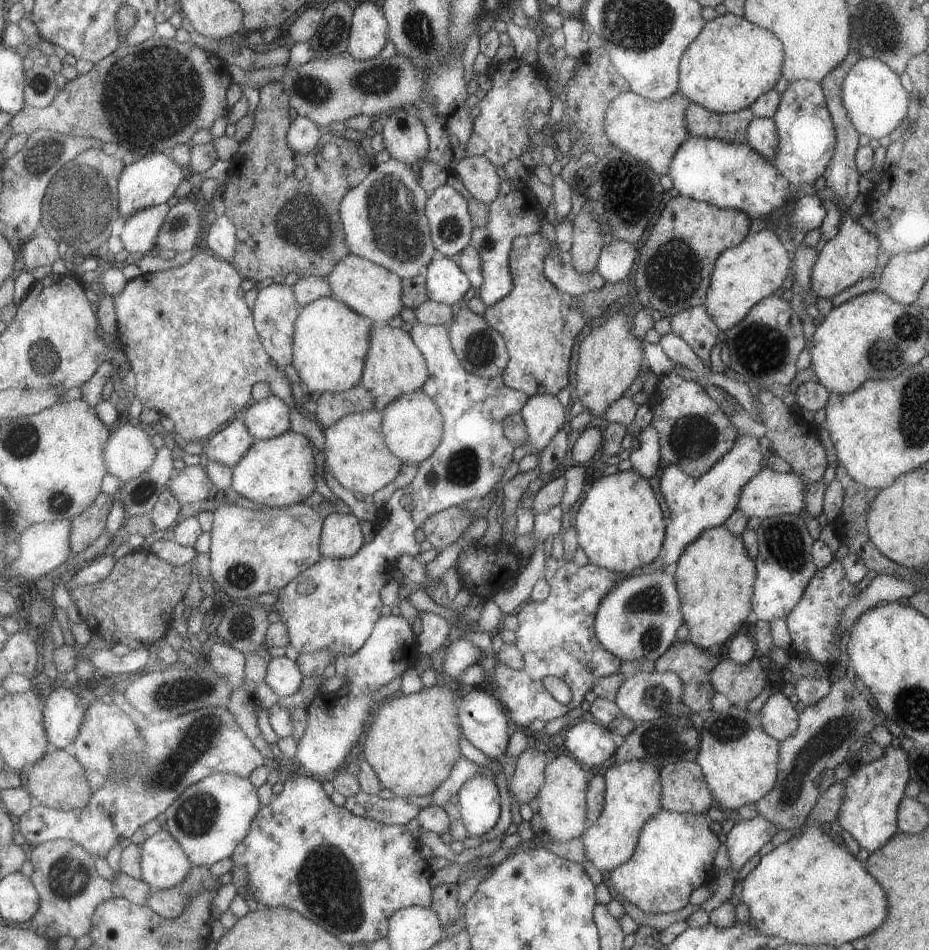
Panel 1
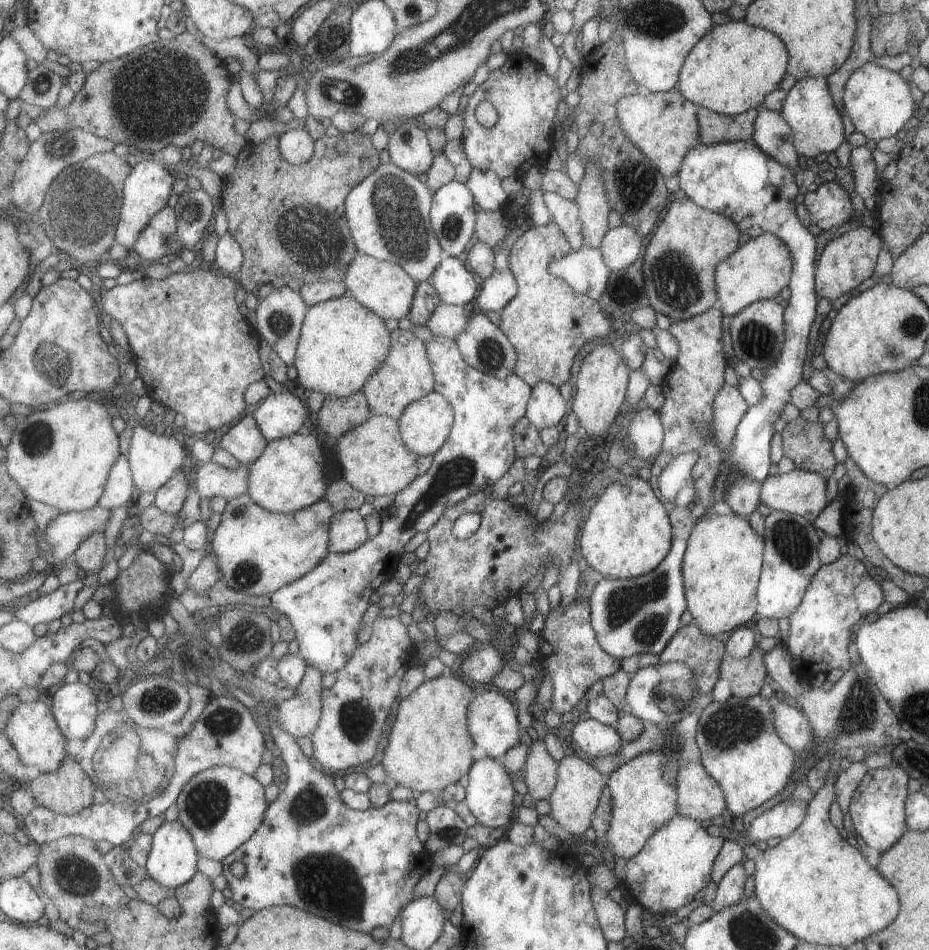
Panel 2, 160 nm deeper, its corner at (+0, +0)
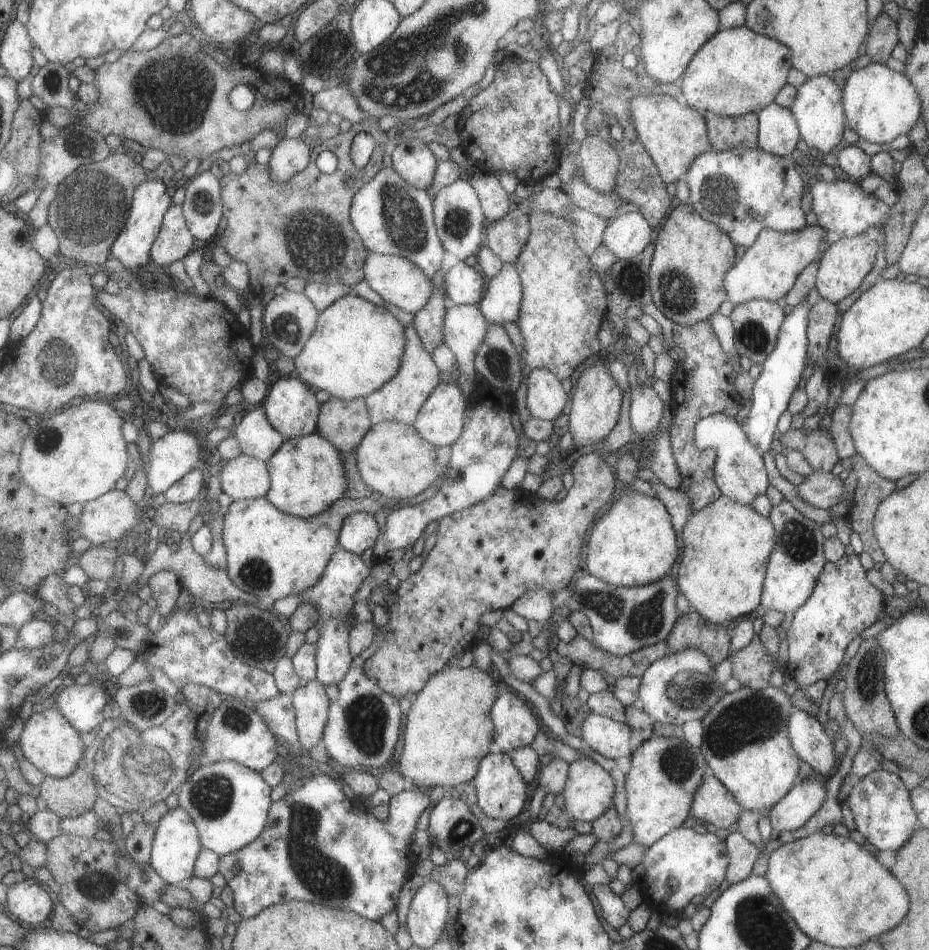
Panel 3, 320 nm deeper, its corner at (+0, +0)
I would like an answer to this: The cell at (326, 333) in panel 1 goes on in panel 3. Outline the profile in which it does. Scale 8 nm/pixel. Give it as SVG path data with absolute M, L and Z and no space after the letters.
M347 295L334 302L319 317L315 334L305 350L294 360L294 374L303 378L313 390L326 390L333 397L345 400L367 398L396 374L403 356L403 326L391 312L358 295Z

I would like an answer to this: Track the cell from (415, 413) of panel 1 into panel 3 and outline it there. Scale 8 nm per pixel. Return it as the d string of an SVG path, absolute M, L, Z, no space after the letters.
M441 381L419 409L413 424L416 433L433 446L452 445L461 434L468 400L453 381Z

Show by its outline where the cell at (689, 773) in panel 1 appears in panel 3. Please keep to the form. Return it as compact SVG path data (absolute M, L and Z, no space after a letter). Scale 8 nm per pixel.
M708 771L696 788L690 814L699 823L709 823L724 829L736 822L743 810L726 786Z

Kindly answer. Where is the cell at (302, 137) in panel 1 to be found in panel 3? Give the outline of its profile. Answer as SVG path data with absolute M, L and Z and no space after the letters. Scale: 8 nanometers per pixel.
M304 135L296 139L283 139L279 142L271 152L269 166L271 174L274 176L276 183L289 182L296 174L303 172L310 165L313 156L311 148L309 148L309 138Z

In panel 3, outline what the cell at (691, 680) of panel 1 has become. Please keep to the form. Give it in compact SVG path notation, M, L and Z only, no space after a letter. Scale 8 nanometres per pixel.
M689 610L676 618L666 636L667 654L683 649L697 649L709 657L715 666L728 656L730 636L725 624L713 624L703 620L699 613Z

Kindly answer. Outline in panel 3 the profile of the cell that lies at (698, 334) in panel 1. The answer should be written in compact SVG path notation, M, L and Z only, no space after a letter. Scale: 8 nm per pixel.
M708 320L699 321L691 326L674 325L672 328L672 337L675 346L683 349L685 359L676 362L676 367L669 382L671 388L671 401L669 403L672 411L672 423L670 424L669 440L671 452L679 471L682 483L679 489L683 489L688 497L691 497L692 512L698 511L710 502L717 500L720 490L714 481L714 464L716 452L714 448L704 448L699 450L694 443L694 426L700 418L708 417L713 413L725 412L728 416L737 418L737 410L741 405L742 398L737 396L733 380L737 376L735 369L732 369L731 360L726 359L726 355L721 349L717 337L709 328Z

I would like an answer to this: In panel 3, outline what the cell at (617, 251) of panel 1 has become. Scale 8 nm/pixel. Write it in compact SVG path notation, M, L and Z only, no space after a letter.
M639 211L624 213L609 220L602 244L617 260L630 260L649 244L652 229Z

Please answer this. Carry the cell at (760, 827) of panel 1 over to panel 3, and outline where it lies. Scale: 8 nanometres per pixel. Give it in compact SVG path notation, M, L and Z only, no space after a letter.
M810 774L794 784L779 802L770 808L770 826L773 831L789 832L803 826L815 814L826 797L826 785Z

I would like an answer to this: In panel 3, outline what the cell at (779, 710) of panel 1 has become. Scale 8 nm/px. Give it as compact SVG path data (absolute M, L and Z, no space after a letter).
M795 709L787 719L788 737L801 761L807 762L813 772L830 777L841 760L835 758L832 742L813 715Z

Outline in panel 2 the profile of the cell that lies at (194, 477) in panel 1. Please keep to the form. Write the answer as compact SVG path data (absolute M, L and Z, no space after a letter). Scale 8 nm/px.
M215 462L204 463L193 473L198 494L202 497L225 497L232 499L247 495L250 487L251 466L239 465L232 469Z

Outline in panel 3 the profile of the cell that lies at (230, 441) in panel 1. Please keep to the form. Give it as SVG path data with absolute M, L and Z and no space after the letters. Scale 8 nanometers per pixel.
M263 404L253 407L238 424L235 436L245 455L269 462L275 453L289 440L277 430L268 417Z

